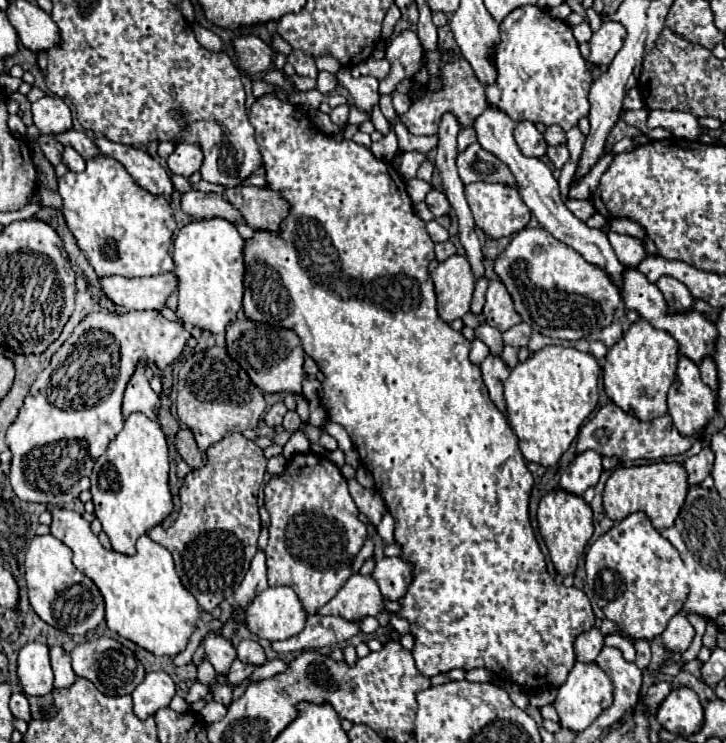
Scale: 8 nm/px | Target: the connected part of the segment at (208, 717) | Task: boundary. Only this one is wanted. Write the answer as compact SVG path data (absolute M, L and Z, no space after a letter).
M209 702L209 704L201 710L201 718L203 718L207 724L211 724L211 722L221 720L221 718L225 716L225 712L227 712L227 708L225 708L223 704L219 704L219 702Z

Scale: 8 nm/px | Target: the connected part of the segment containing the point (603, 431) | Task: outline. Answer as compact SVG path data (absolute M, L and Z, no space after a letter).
M613 402L601 406L593 418L589 418L577 438L575 452L581 454L585 450L595 450L601 456L613 456L621 462L625 460L657 460L663 456L675 456L683 454L691 448L695 438L685 438L677 432L677 428L671 422L671 416L665 414L661 418L641 422L639 418L625 414L621 408L617 408Z

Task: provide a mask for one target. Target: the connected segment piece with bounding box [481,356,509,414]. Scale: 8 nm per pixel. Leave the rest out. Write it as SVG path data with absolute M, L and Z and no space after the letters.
M487 356L481 362L481 372L483 372L483 380L493 404L505 414L507 410L505 410L505 400L503 400L503 382L509 376L509 368L503 364L499 356Z

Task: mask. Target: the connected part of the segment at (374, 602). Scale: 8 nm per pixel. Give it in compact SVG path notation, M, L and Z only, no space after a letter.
M353 574L343 588L319 608L319 616L343 616L347 620L361 620L365 616L377 616L385 610L383 596L371 574Z

